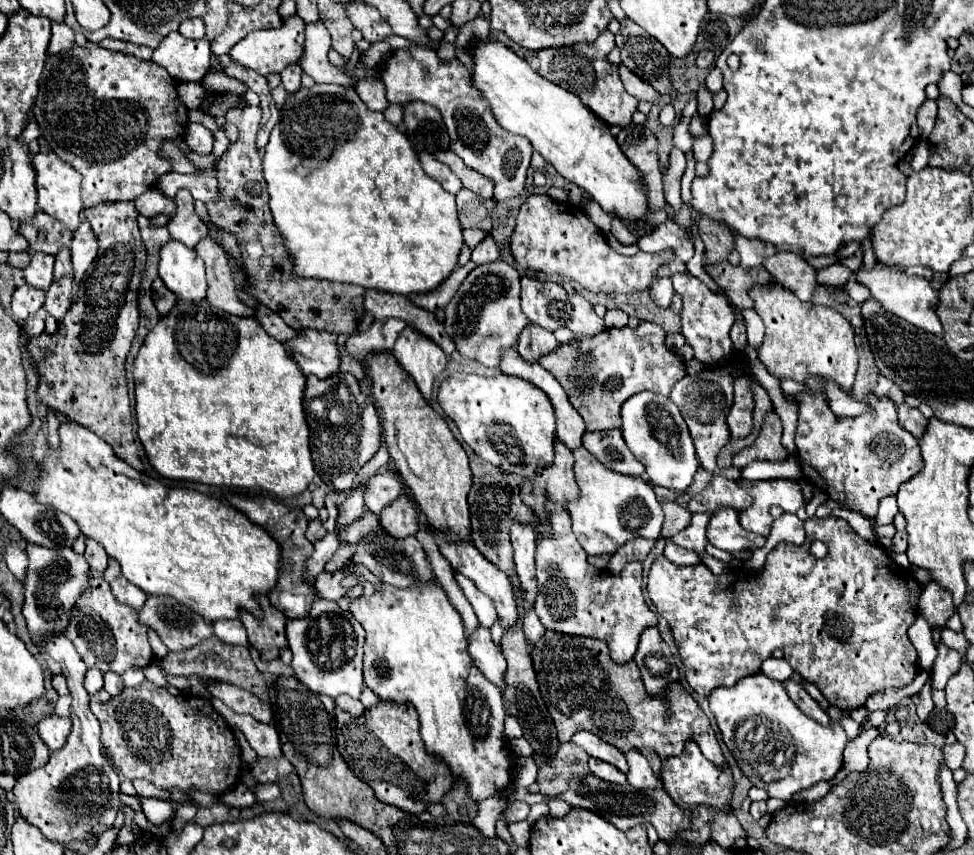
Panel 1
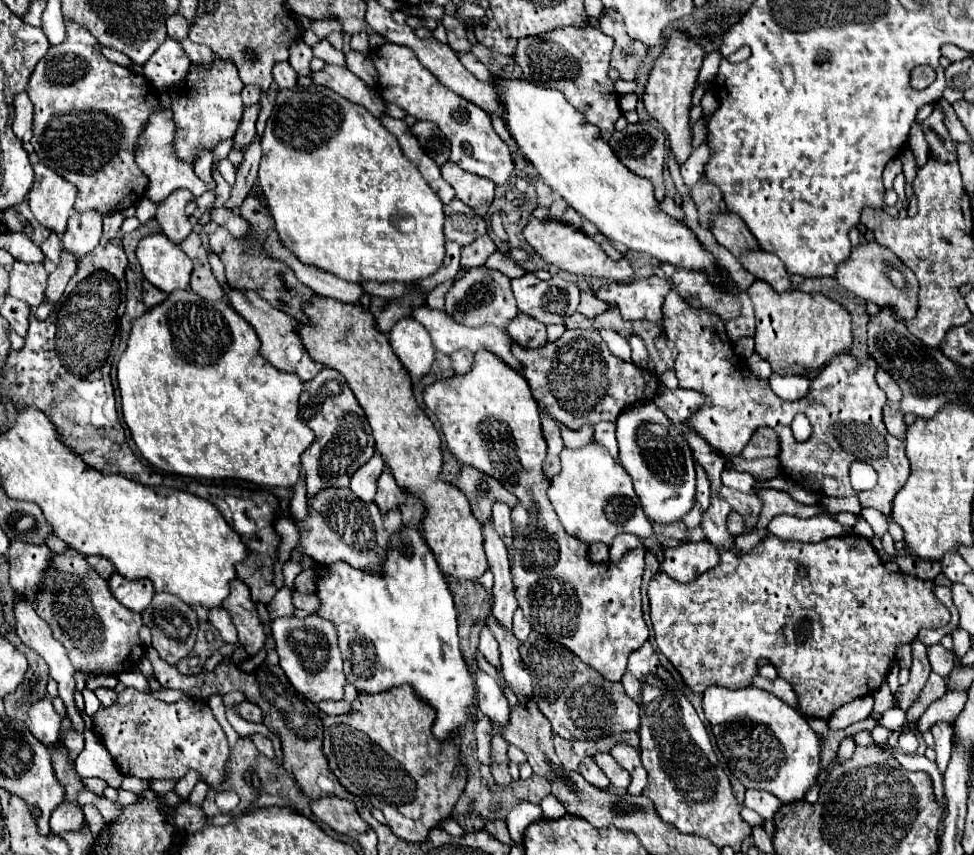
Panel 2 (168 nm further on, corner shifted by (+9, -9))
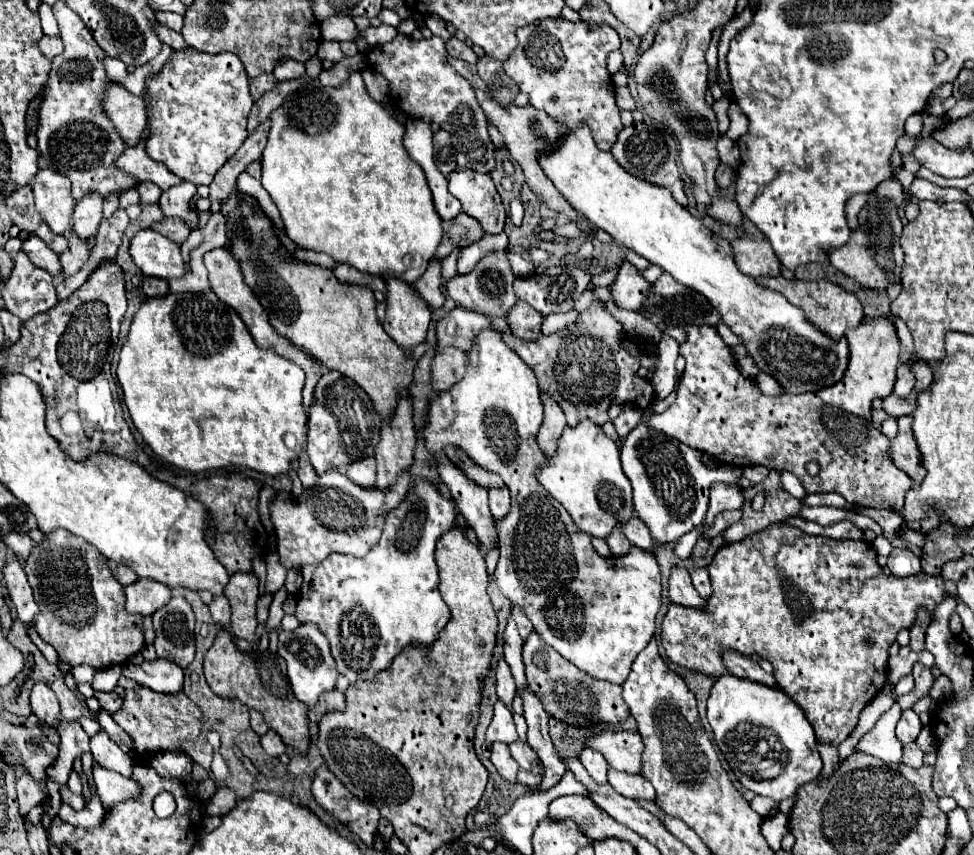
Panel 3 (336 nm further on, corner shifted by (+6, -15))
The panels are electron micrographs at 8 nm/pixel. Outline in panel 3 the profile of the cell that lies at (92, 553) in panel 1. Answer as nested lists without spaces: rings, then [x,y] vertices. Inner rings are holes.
[[[108,561],[108,565],[110,565],[110,569],[112,569],[112,573],[114,573],[114,577],[126,587],[126,585],[132,585],[132,583],[136,583],[136,579],[138,579],[138,575],[130,569],[130,567],[124,567],[124,565],[120,565],[120,563],[116,563],[116,561]]]

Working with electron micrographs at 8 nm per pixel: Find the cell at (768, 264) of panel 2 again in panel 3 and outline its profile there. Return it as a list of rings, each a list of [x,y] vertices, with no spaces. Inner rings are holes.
[[[748,237],[732,241],[734,261],[738,269],[746,275],[780,275],[780,261],[768,243],[768,239],[754,241]]]

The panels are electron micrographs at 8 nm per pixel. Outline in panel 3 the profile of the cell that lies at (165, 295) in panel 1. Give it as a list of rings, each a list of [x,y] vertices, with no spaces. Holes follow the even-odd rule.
[[[144,277],[142,289],[144,289],[144,293],[148,297],[164,297],[168,293],[168,283],[164,283],[164,279],[148,279],[148,277]]]

